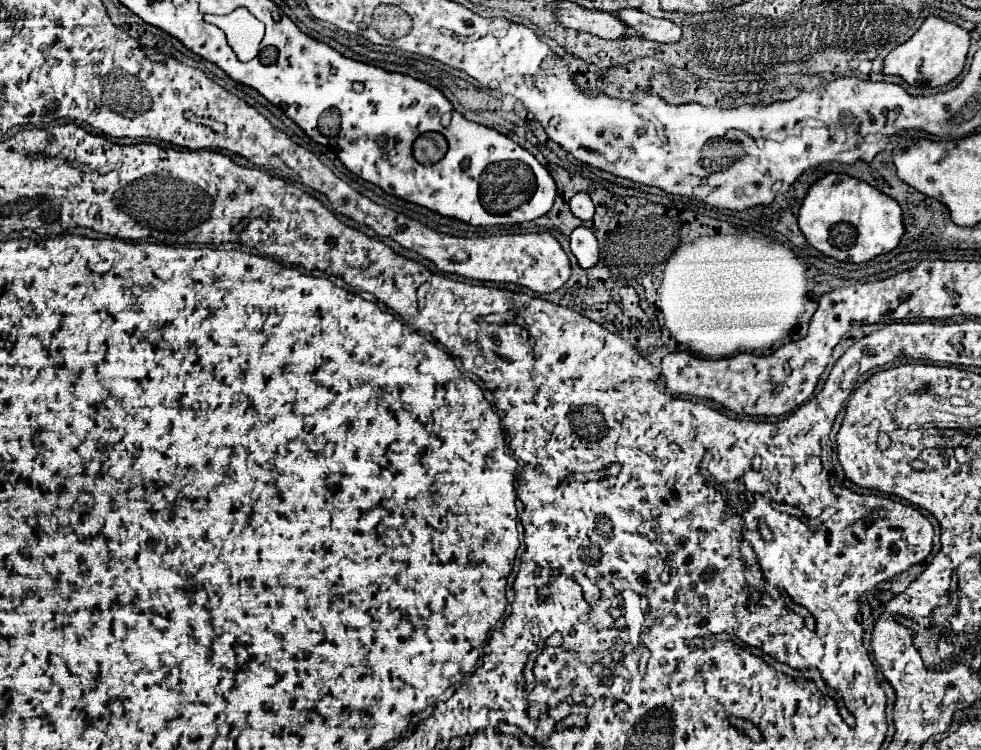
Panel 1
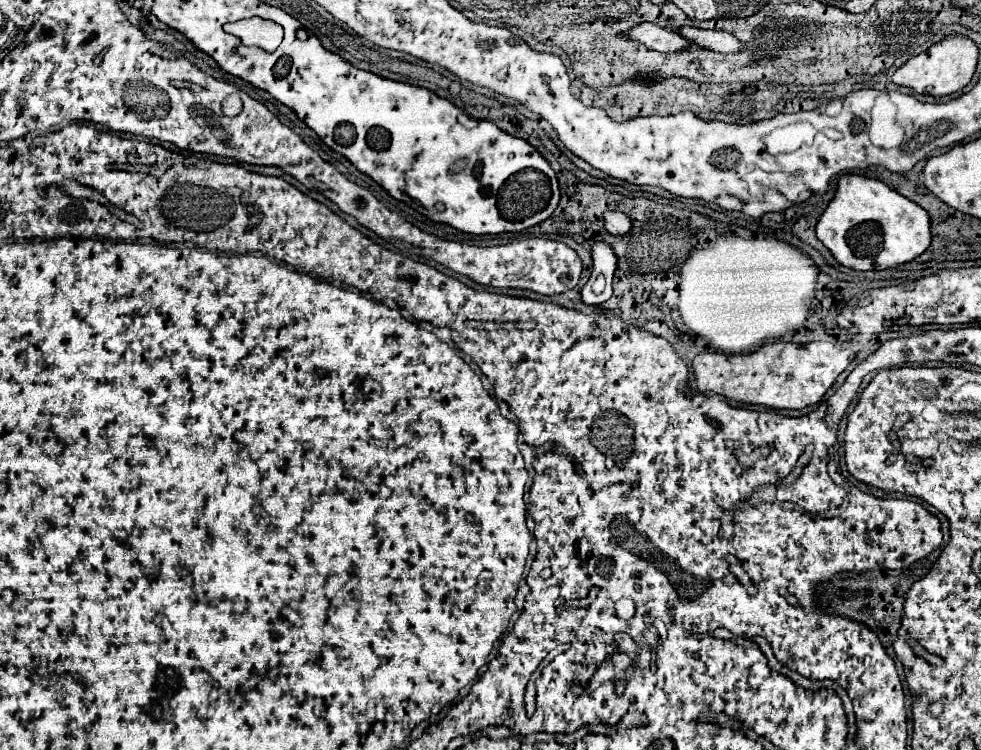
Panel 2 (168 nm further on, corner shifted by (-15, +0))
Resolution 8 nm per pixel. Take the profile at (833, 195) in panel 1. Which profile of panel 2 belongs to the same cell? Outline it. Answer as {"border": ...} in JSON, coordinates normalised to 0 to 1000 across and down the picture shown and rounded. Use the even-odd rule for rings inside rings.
{"border":[[[858,233],[850,265],[832,300],[832,316],[864,359],[911,359],[934,345],[948,329],[948,287],[895,239]]]}

